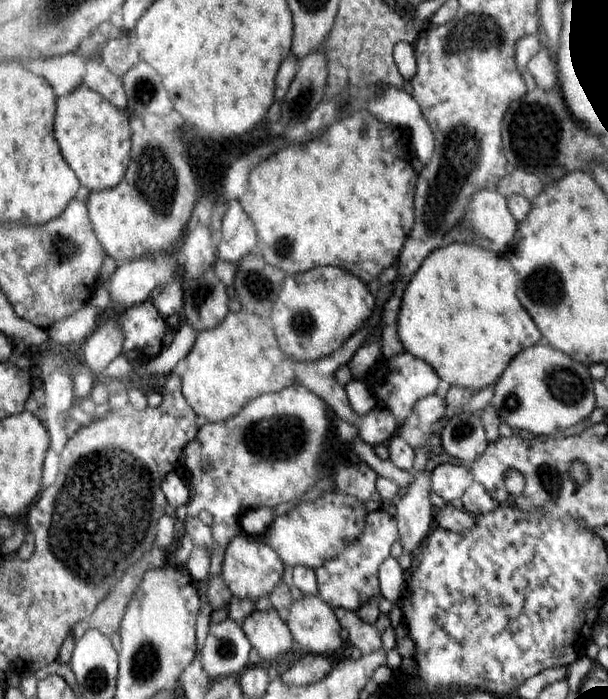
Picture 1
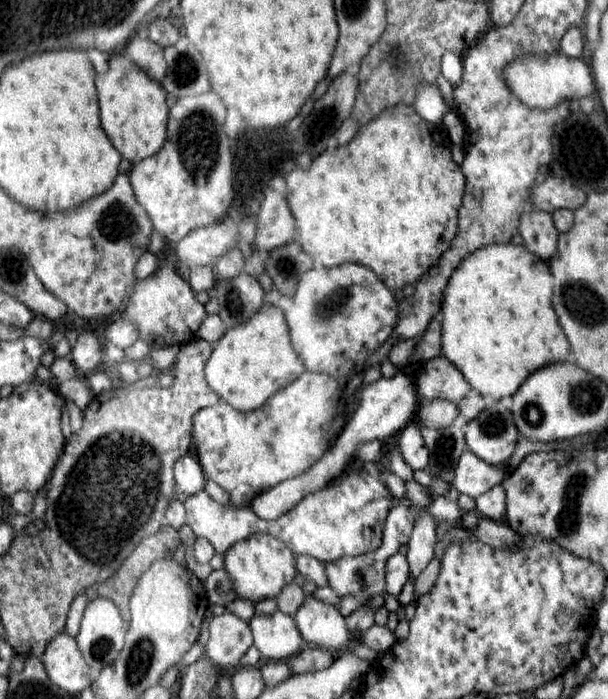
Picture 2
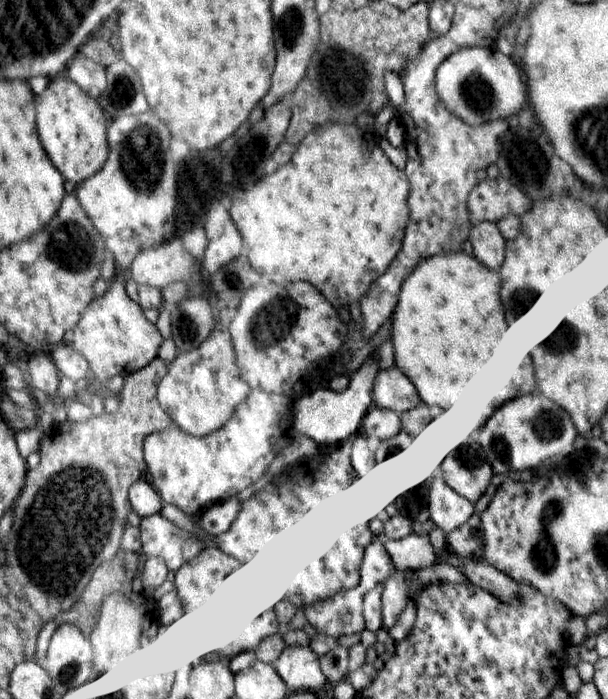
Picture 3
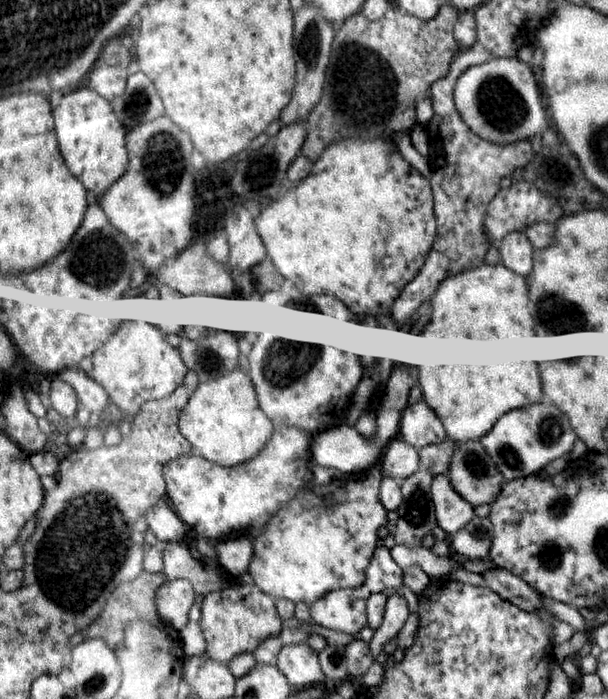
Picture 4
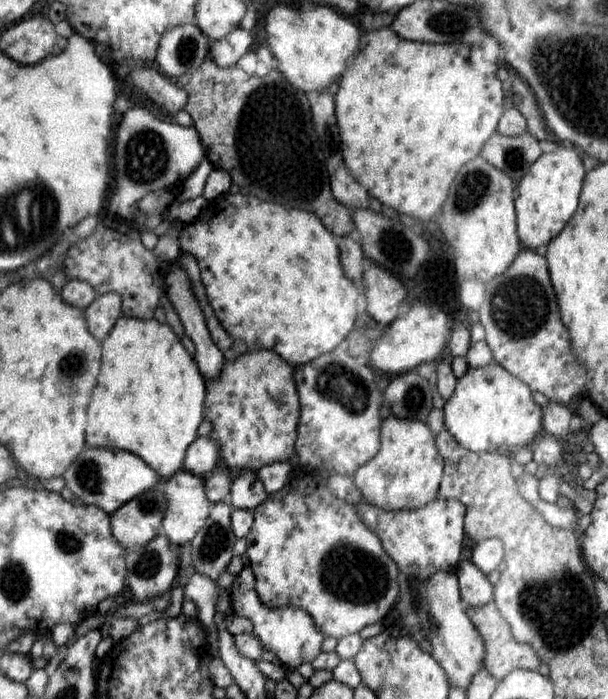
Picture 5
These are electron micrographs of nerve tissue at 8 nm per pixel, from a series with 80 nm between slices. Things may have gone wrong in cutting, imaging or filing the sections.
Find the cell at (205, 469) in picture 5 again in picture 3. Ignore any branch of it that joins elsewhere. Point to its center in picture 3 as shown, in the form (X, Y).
(392, 391)

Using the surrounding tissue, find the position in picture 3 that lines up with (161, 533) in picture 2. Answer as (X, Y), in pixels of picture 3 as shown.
(119, 555)

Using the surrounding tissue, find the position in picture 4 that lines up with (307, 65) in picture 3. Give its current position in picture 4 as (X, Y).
(328, 72)

